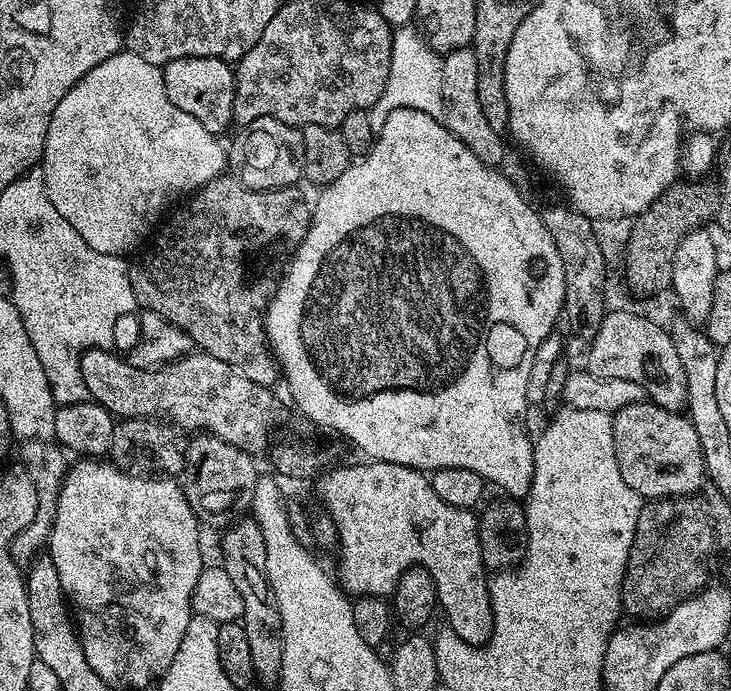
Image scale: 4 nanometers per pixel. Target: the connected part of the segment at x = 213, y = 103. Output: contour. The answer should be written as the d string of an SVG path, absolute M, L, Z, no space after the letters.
M187 56L171 60L163 65L166 94L178 110L198 118L207 126L209 132L221 134L233 123L232 107L234 106L234 90L236 74L233 65L226 60L209 56Z

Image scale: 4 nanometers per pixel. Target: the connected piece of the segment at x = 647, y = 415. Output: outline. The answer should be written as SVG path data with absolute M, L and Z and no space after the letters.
M647 399L636 401L619 409L612 416L612 433L616 447L616 461L620 463L620 473L625 482L633 488L636 495L649 500L652 495L666 492L684 492L695 490L706 481L704 451L691 419L687 415L671 412Z

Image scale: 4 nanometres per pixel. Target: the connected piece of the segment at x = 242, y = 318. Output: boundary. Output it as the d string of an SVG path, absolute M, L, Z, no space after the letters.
M221 174L217 176L215 180L211 180L210 183L204 184L201 188L197 188L195 192L191 193L190 199L184 202L189 202L189 204L181 203L179 205L181 208L178 209L179 207L177 207L175 211L159 225L158 231L151 237L151 240L153 239L152 245L150 245L151 240L147 245L147 248L149 247L148 253L146 253L137 264L133 263L131 265L132 289L136 295L137 305L139 305L141 309L153 312L156 315L160 315L162 319L176 324L182 331L185 331L186 334L189 335L189 338L192 339L193 345L195 345L197 349L207 352L208 355L218 358L230 366L234 366L239 372L246 374L246 376L254 382L265 386L275 385L276 376L278 380L278 365L276 357L273 356L268 343L268 332L264 329L264 314L268 311L268 302L274 295L274 280L271 280L262 269L256 267L259 266L260 259L262 259L267 252L275 250L276 244L280 244L281 250L284 251L285 254L288 254L295 249L296 245L300 244L306 238L308 227L312 221L312 208L310 207L309 201L308 204L304 201L304 196L299 192L300 190L301 189L296 186L290 188L275 188L274 190L254 190L253 188L247 188L241 180L237 180L236 177L231 174Z

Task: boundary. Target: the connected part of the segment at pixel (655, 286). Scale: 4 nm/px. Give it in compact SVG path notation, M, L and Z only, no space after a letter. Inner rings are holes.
M677 182L631 221L632 233L628 236L628 253L624 256L624 274L638 295L656 296L671 289L679 243L697 223L695 204L696 196L691 186Z

